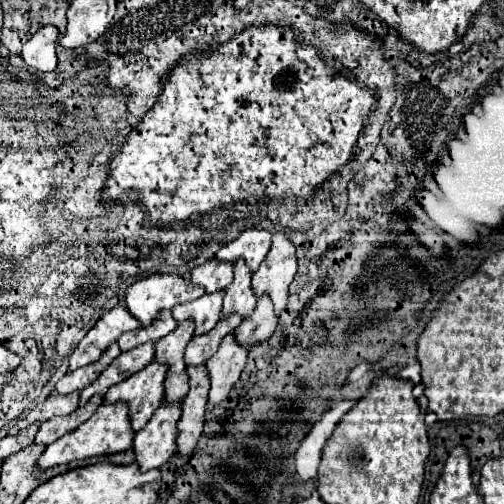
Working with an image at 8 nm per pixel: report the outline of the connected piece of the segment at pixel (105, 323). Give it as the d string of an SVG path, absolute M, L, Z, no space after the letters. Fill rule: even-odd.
M116 305L114 309L106 311L96 325L84 335L84 339L78 343L76 351L70 357L70 371L76 371L96 359L100 359L100 355L104 353L104 349L116 341L122 333L138 329L140 323L136 323L136 319L132 319L132 315L128 315L128 309L124 305Z

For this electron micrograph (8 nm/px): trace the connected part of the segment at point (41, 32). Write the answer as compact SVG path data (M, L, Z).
M44 25L38 29L22 47L22 57L28 67L38 71L54 71L58 65L56 59L56 39L58 29L54 25Z

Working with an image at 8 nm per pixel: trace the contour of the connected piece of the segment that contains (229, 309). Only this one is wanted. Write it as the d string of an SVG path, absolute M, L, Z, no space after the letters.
M244 259L234 263L234 281L226 287L224 315L238 313L248 317L256 307L256 295L252 291L252 271L248 271Z

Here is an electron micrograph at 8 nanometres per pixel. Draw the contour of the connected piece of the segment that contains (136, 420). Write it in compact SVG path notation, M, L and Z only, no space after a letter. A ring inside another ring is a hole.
M152 361L130 379L116 383L104 395L104 403L126 401L130 405L130 421L134 431L140 431L144 423L152 417L152 413L162 405L164 399L164 379L166 379L168 365L160 361Z

